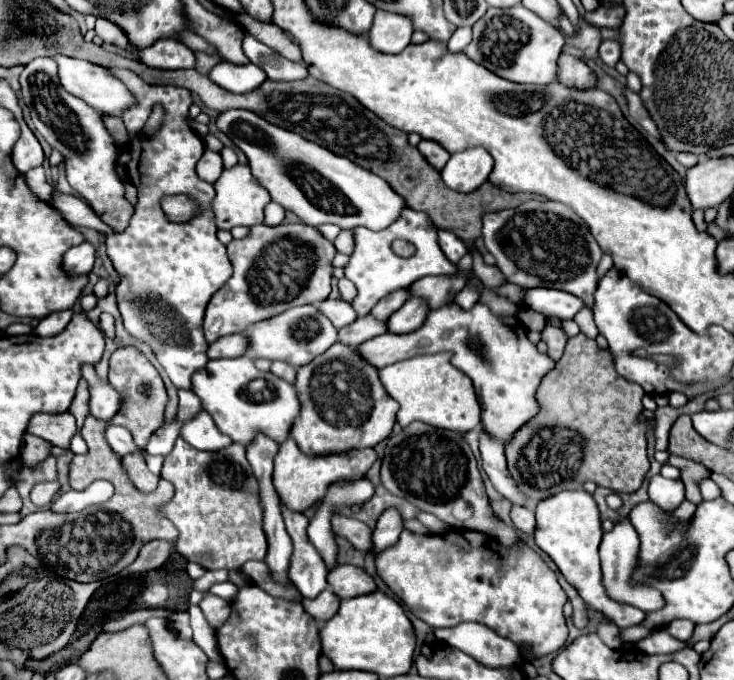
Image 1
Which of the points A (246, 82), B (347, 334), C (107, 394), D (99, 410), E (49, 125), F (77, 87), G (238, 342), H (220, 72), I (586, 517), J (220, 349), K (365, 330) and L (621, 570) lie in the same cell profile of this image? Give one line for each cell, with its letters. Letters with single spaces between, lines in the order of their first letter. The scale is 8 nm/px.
A H
B K
C D
E
F
G J
I
L

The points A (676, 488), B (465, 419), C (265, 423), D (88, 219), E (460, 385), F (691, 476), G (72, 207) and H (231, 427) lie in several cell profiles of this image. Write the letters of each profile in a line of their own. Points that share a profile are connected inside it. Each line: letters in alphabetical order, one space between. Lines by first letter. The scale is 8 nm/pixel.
A
B E
C H
D G
F

